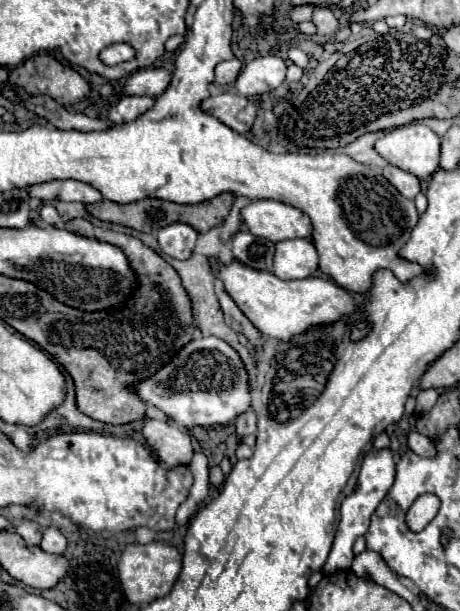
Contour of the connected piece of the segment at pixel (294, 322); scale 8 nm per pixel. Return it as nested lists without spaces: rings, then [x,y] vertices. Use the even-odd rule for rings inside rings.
[[[232,260],[230,266],[212,262],[216,276],[224,282],[224,288],[232,300],[244,310],[246,318],[264,334],[266,338],[276,338],[288,342],[292,336],[304,334],[322,324],[336,324],[348,314],[358,312],[358,304],[342,286],[324,278],[304,278],[304,280],[280,280],[270,272],[248,270],[240,262]]]

